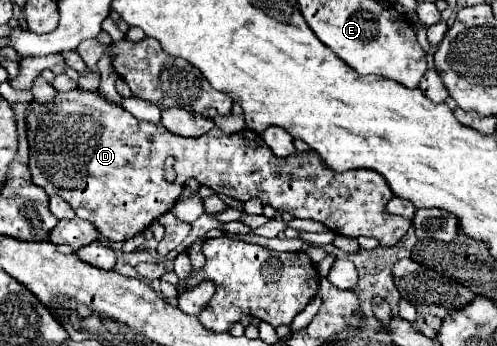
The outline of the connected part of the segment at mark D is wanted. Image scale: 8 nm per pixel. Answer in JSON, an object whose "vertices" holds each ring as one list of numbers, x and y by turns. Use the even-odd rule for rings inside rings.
{"vertices":[[74,89,66,93,56,93,52,101,38,103,30,101,26,111,26,137,30,145,30,175,32,183,42,187,50,197,58,195,70,203,74,213,80,219,90,221,102,239,108,241,128,241,134,235,142,233,152,221,160,215,168,213,178,201,184,183,188,179,196,179,200,185,214,189,220,195,228,195,242,203,258,197,262,205,270,205,276,211,292,213,298,219,314,219,324,227,338,235,346,237,376,237,380,245,396,245,404,233,410,229,408,219,400,215,388,215,384,211,386,203,394,197,388,189,386,181,382,181,380,173,358,169,348,173,332,173,316,153,296,153,296,157,276,159,272,157,268,145,262,141,258,133,248,129,226,135,218,127,210,129,202,137,186,139,174,133,168,133,160,123,148,123,132,117,120,105,106,101,98,91],[166,157,174,157,176,181,164,181,164,161]]}

